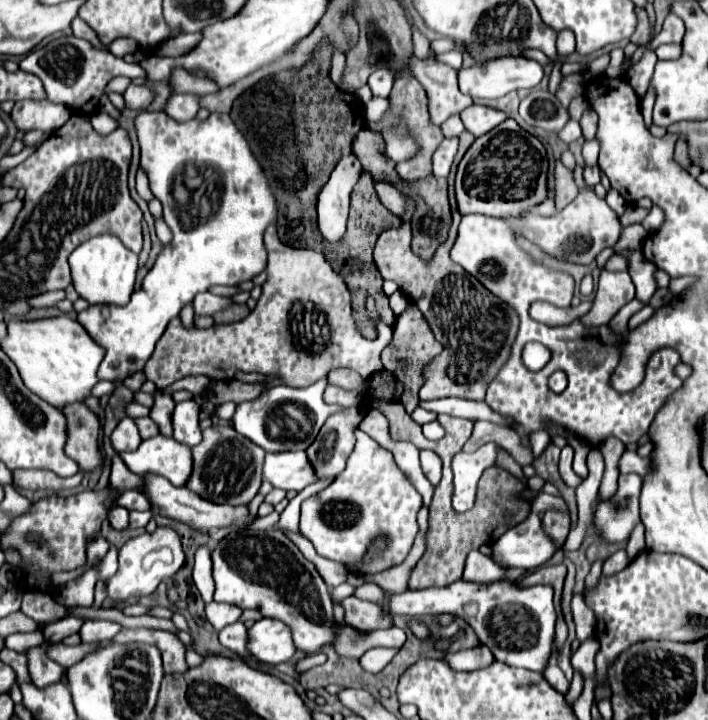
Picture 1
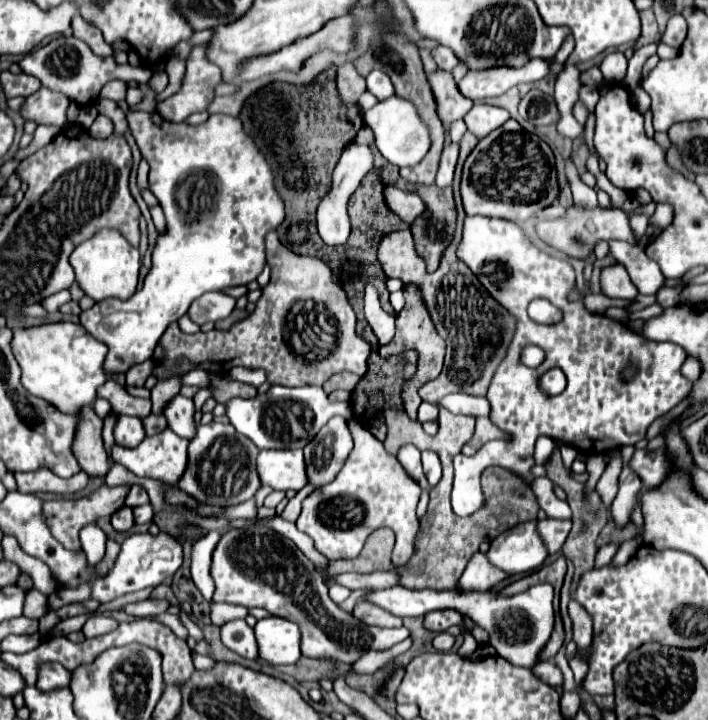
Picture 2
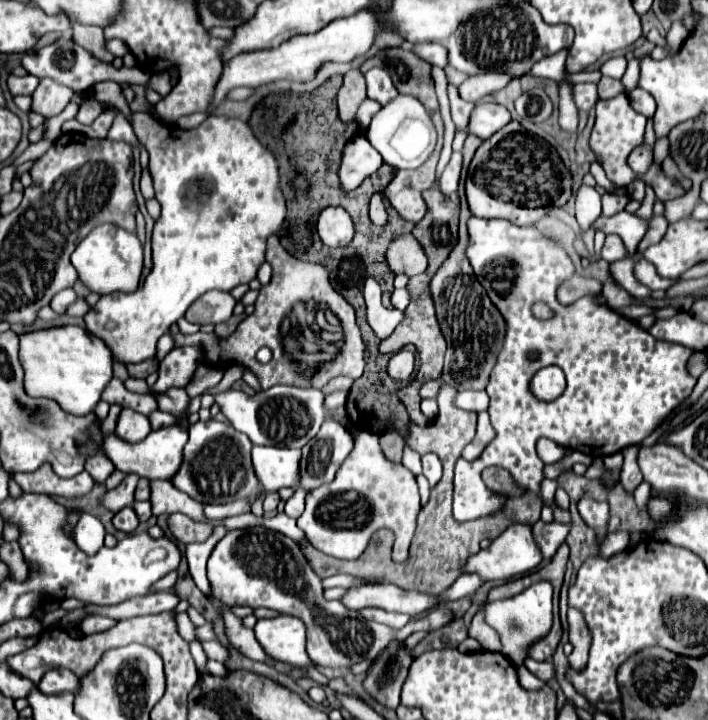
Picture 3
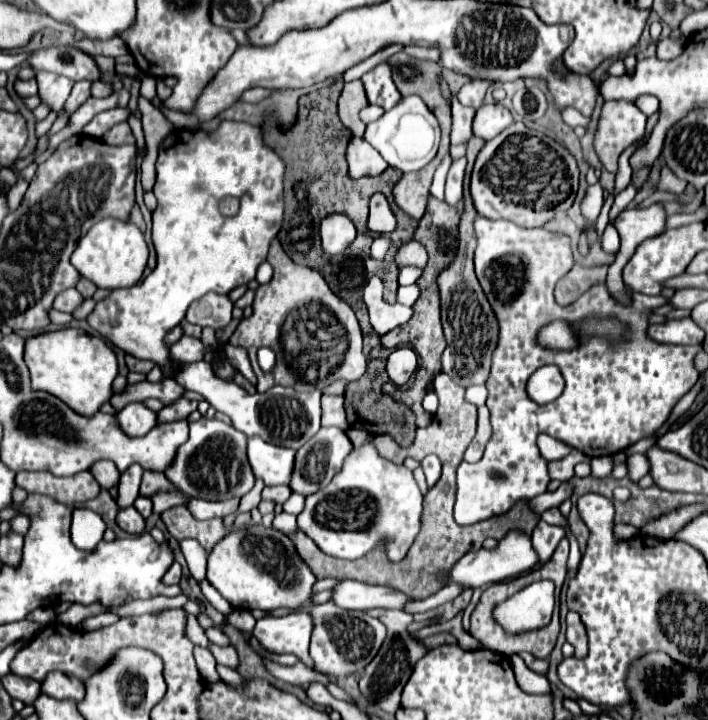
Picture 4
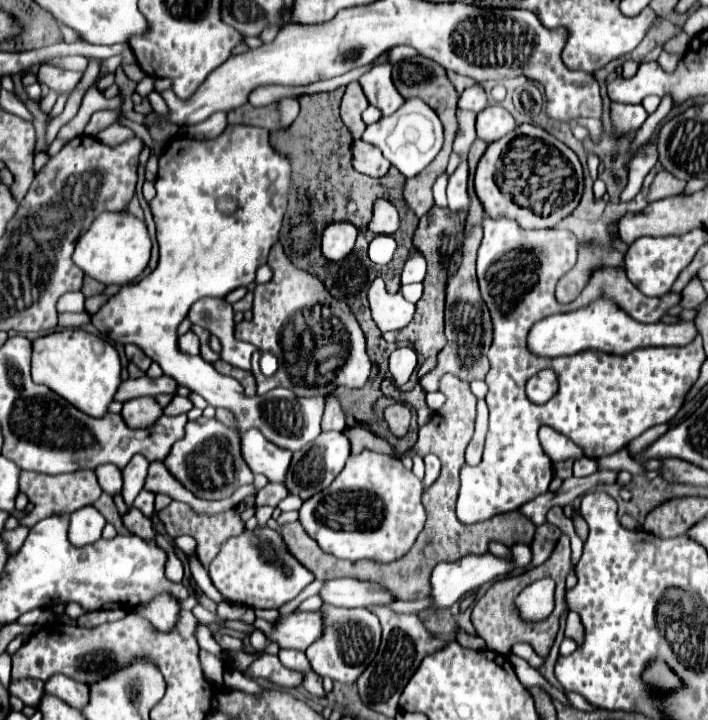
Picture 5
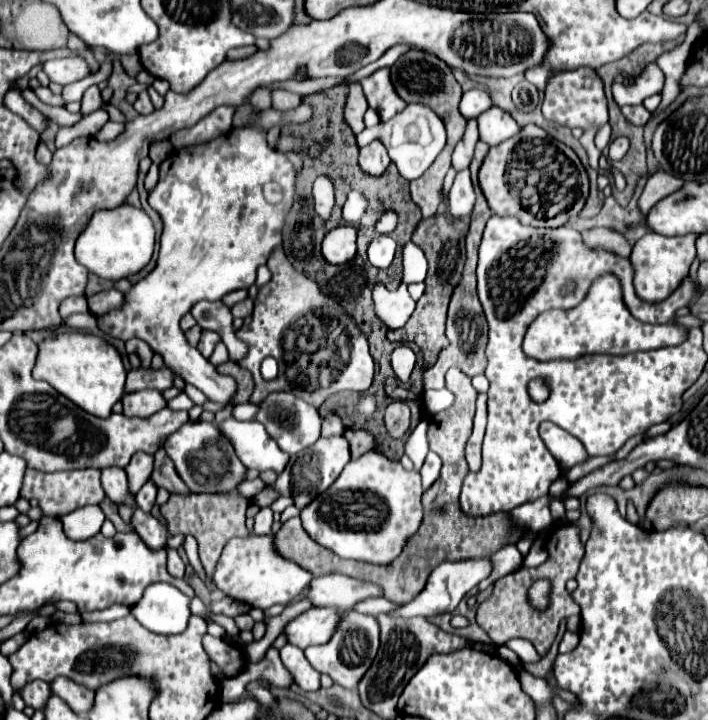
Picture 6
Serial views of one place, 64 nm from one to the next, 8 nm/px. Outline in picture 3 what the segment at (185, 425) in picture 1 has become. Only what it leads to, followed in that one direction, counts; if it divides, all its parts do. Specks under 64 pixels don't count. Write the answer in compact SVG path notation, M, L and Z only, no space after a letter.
M172 388L166 394L158 394L156 400L158 400L158 406L160 406L162 412L172 414L176 418L176 424L184 424L184 430L188 430L190 424L188 424L188 420L184 416L186 416L190 398L188 398L184 388Z

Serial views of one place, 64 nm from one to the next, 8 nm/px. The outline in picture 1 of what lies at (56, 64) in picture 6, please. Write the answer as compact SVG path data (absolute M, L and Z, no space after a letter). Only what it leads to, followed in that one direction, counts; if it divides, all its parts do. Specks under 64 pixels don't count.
M24 100L14 104L10 118L16 124L16 128L22 132L30 132L30 130L54 132L70 118L70 110L66 106L52 104L50 100L42 100L42 102Z

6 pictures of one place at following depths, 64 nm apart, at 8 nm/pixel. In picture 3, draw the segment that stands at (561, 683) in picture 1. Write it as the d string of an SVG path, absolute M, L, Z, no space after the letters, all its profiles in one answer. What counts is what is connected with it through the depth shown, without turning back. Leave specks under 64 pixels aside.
M532 658L526 660L526 668L540 680L544 682L550 682L554 678L554 664L548 660L548 662L536 662Z

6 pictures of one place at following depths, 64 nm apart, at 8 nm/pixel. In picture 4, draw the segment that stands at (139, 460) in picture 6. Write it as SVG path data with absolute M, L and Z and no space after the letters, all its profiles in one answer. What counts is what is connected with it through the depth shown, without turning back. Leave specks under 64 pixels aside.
M134 464L132 468L128 468L128 470L120 476L118 498L116 498L118 508L128 508L128 506L134 504L134 500L138 498L138 488L140 488L142 472L144 472L144 470L142 470L138 464Z

